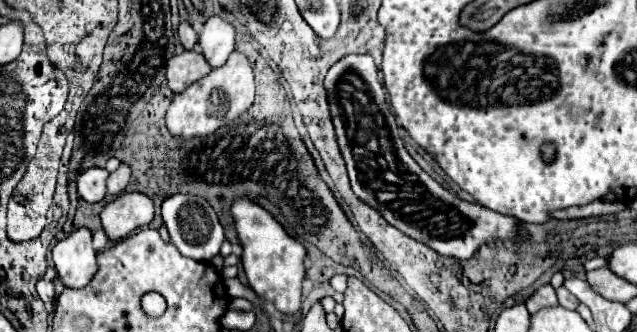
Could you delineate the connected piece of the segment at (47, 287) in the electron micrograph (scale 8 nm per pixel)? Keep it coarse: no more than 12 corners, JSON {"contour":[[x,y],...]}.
{"contour":[[39,278],[37,292],[47,306],[55,300],[53,282]]}

